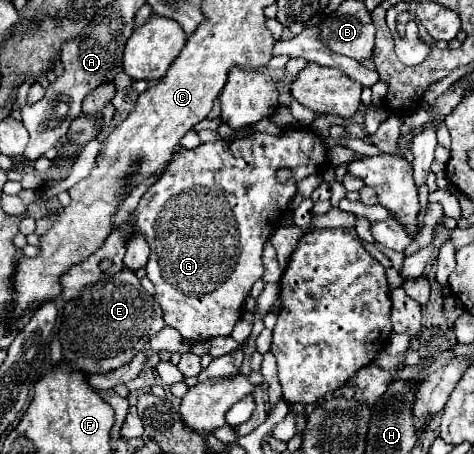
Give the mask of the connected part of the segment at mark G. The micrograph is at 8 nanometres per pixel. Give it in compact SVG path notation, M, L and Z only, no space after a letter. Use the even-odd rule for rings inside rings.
M286 129L282 135L254 133L252 139L202 143L196 149L174 153L166 173L140 201L136 227L132 227L132 235L144 233L152 249L146 275L154 285L154 299L164 311L164 323L178 329L188 343L210 341L218 335L228 337L242 319L246 295L262 277L264 243L284 217L284 211L288 211L296 195L296 181L320 173L324 165L328 165L328 153L322 139L310 129ZM280 167L292 171L290 181L278 183L276 171Z

